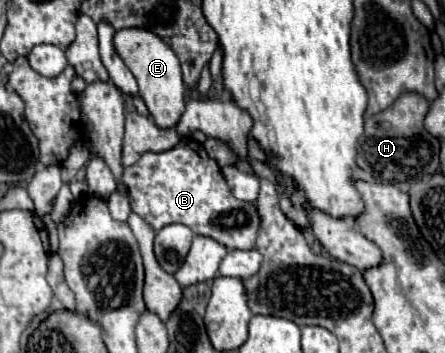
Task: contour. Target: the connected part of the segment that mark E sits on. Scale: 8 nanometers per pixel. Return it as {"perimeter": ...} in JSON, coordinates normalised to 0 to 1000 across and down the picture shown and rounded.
{"perimeter":[[[319,79],[265,85],[256,102],[256,136],[261,136],[265,159],[279,170],[279,181],[288,187],[288,198],[301,210],[301,221],[310,232],[310,266],[328,289],[351,357],[364,368],[391,363],[418,306],[413,232],[409,232],[400,159],[387,147],[387,136],[378,125],[355,113],[355,102],[346,102],[342,91],[328,91]]]}

